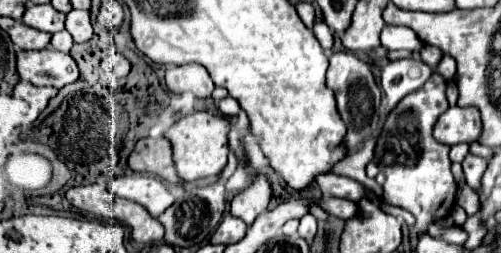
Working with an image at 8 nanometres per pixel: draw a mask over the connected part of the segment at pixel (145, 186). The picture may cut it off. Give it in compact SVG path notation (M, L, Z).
M130 175L130 177L116 177L108 183L110 191L118 197L132 199L148 209L152 217L158 217L168 205L172 205L174 197L166 191L160 179L152 175Z

